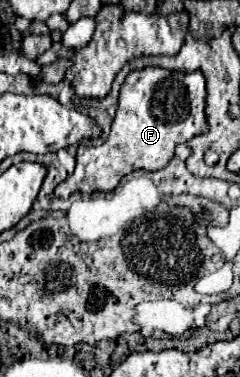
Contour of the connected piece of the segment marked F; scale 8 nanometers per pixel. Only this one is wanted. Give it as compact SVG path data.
M144 67L140 71L132 71L120 89L120 101L118 111L112 121L112 131L108 139L99 147L79 145L76 155L76 169L74 173L62 181L56 187L56 195L62 199L68 199L72 193L80 191L84 195L90 195L94 191L112 191L118 181L132 173L134 169L146 169L146 171L158 171L168 165L168 161L174 157L174 149L180 143L190 141L192 137L208 131L208 119L206 119L206 77L202 71L170 71L162 67Z

